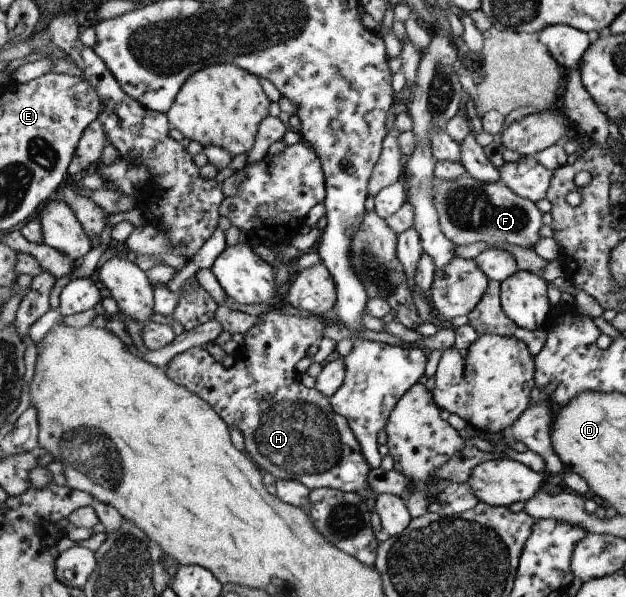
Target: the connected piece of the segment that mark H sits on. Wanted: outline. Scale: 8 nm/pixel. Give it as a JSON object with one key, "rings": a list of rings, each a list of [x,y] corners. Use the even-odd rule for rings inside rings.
{"rings":[[[272,310],[260,315],[260,322],[245,335],[243,345],[238,346],[234,353],[234,364],[226,368],[216,362],[205,347],[195,347],[178,354],[168,364],[168,376],[180,384],[200,394],[208,404],[214,407],[216,413],[227,423],[228,427],[237,428],[245,440],[245,452],[263,472],[268,472],[276,479],[296,480],[310,489],[331,487],[343,492],[363,492],[364,500],[375,509],[378,494],[368,484],[368,474],[372,472],[363,447],[352,431],[348,420],[336,414],[331,400],[321,394],[316,388],[306,388],[300,380],[297,371],[298,364],[306,357],[310,346],[319,345],[324,328],[330,327],[324,320],[307,313],[297,315],[281,314]]]}

